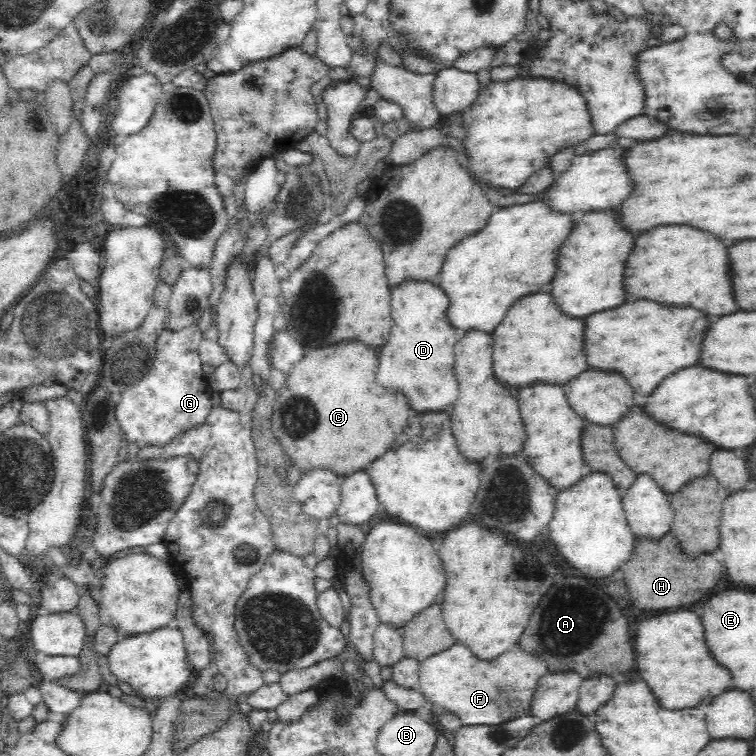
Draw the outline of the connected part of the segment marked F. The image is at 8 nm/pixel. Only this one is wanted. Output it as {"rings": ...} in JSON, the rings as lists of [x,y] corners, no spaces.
{"rings":[[[456,643],[452,648],[419,664],[419,683],[422,694],[434,704],[436,711],[453,714],[461,726],[498,726],[529,714],[532,695],[546,672],[548,670],[543,662],[524,654],[519,648],[516,650],[516,647],[504,652],[494,662],[482,662],[472,656],[470,649]]]}

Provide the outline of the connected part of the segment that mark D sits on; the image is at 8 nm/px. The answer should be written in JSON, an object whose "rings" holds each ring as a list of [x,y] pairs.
{"rings":[[[406,282],[398,290],[392,292],[391,300],[391,334],[388,342],[380,348],[380,366],[376,372],[376,382],[392,392],[402,394],[408,400],[408,406],[414,416],[422,414],[448,413],[458,400],[459,389],[454,372],[455,344],[454,329],[448,324],[445,314],[448,308],[448,299],[445,294],[431,284]]]}

